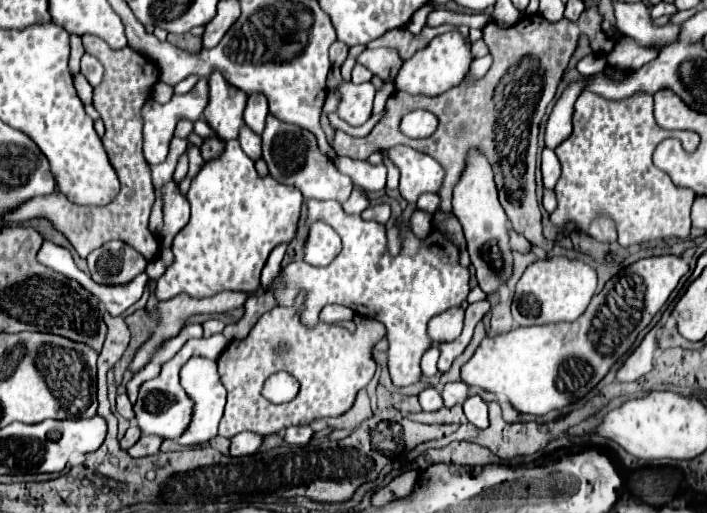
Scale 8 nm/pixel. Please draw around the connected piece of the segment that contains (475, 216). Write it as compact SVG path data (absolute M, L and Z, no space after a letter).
M470 151L470 155L468 155L466 169L464 169L458 185L454 187L452 205L454 205L454 215L458 217L458 221L464 229L468 253L470 253L472 265L476 269L476 279L478 279L480 289L484 293L496 293L498 287L510 279L512 267L514 267L512 249L508 243L512 227L510 227L510 221L498 201L492 167L486 161L486 157L482 157L478 151Z

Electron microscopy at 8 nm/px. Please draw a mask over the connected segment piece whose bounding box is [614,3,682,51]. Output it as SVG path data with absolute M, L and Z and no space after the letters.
M614 3L616 27L622 35L632 37L638 45L648 49L662 49L676 43L682 27L674 23L654 25L654 19L644 3Z

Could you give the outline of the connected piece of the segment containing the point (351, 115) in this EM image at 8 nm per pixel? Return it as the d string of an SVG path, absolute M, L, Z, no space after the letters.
M332 67L328 77L328 89L340 89L342 101L338 105L338 115L346 119L352 127L364 125L372 117L372 103L376 95L376 87L372 83L344 83L340 77L340 67Z

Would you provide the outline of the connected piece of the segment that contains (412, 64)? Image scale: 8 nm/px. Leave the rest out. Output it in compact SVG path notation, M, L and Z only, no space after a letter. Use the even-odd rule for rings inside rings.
M459 31L437 36L434 41L410 57L396 75L396 89L412 95L440 95L462 81L472 63L471 47ZM452 51L452 53L450 53Z

